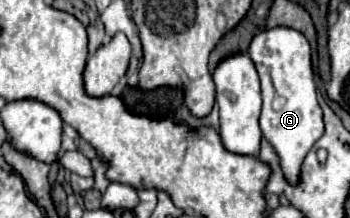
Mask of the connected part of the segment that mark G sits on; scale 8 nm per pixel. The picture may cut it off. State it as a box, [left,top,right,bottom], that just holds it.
[247,27,323,183]

